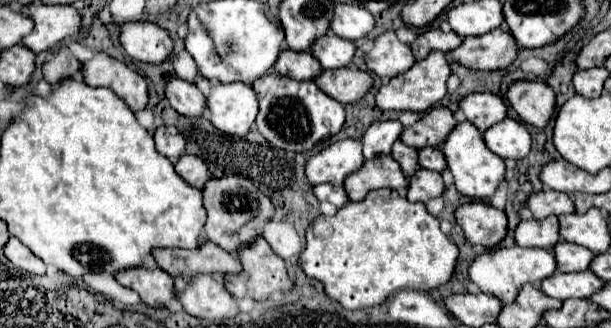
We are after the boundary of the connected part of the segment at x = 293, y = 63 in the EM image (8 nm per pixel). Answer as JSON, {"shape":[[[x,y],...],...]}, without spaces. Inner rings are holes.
{"shape":[[[283,50],[279,54],[279,60],[275,64],[275,70],[283,76],[289,76],[293,80],[311,80],[319,76],[323,70],[319,60],[315,60],[313,54],[309,52],[295,52],[295,50]]]}

